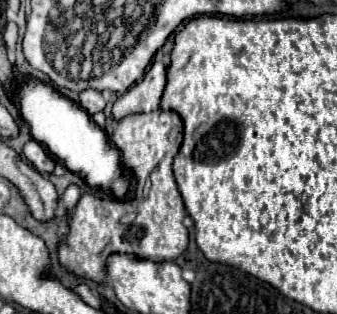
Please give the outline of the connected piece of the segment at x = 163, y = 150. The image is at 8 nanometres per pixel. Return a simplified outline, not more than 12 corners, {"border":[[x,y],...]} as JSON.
{"border":[[173,111],[117,123],[135,199],[83,193],[59,261],[103,281],[113,251],[187,249]]}

